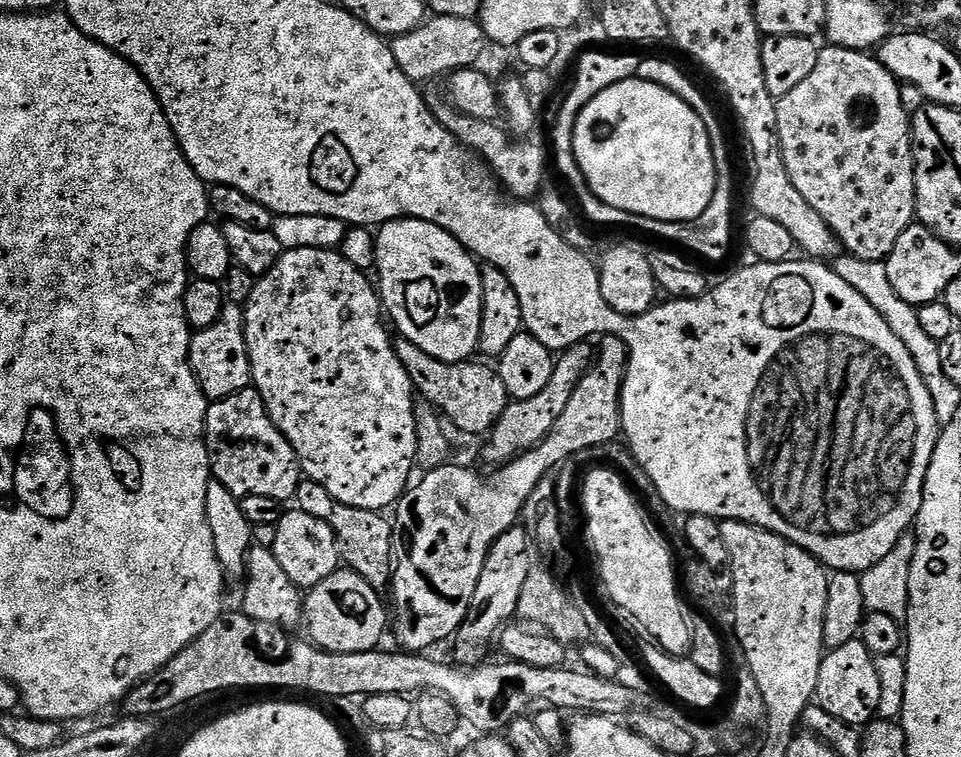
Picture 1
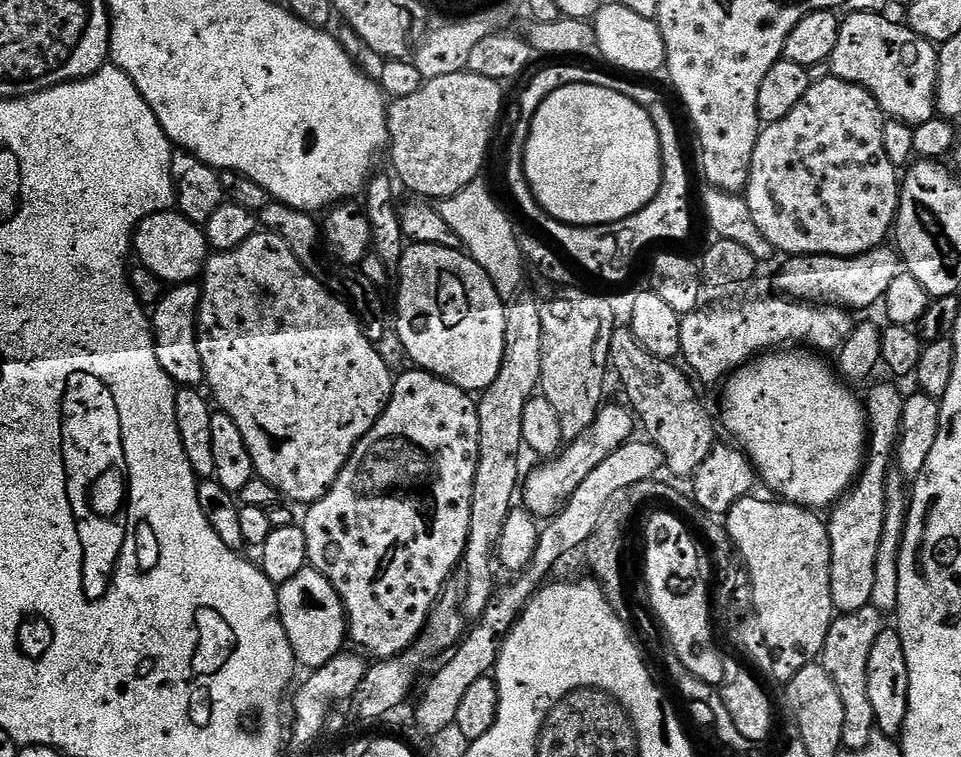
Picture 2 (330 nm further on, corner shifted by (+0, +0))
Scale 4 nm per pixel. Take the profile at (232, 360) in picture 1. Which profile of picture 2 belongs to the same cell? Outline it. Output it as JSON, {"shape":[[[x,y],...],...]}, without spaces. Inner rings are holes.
{"shape":[[[177,284],[169,287],[150,312],[152,337],[156,339],[158,362],[162,362],[162,370],[170,374],[173,384],[185,388],[194,388],[205,383],[202,354],[198,354],[198,338],[196,337],[196,315],[200,313],[201,285]]]}

